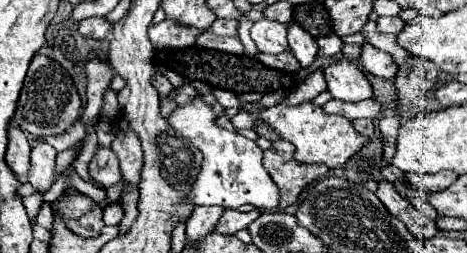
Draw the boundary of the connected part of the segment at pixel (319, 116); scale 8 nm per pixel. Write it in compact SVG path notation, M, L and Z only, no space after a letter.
M301 103L297 107L275 105L269 109L261 109L261 113L250 115L248 112L240 110L231 118L231 122L236 130L249 129L254 126L257 115L258 118L265 119L265 123L277 135L281 135L281 139L293 143L295 145L293 157L307 165L319 163L319 165L327 165L329 169L337 169L337 167L345 165L367 143L367 137L357 133L349 119L345 119L341 115L327 115L327 113L323 113L321 107L315 107L311 103Z

